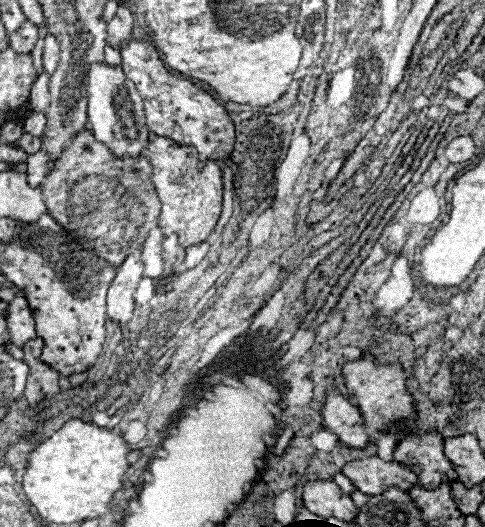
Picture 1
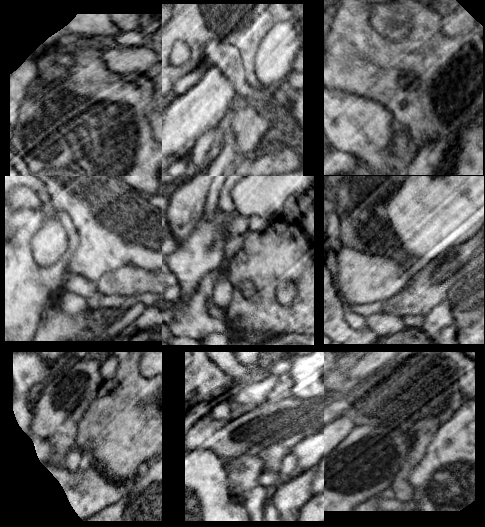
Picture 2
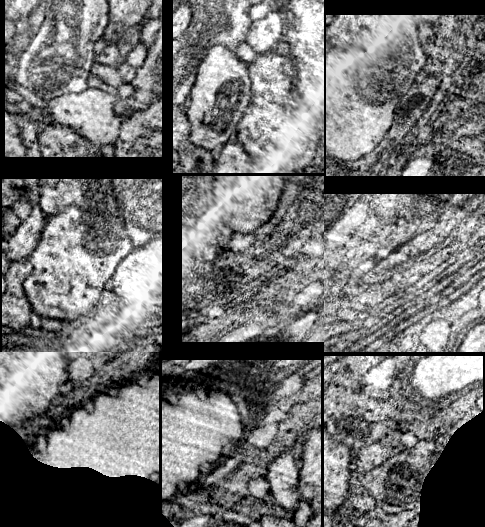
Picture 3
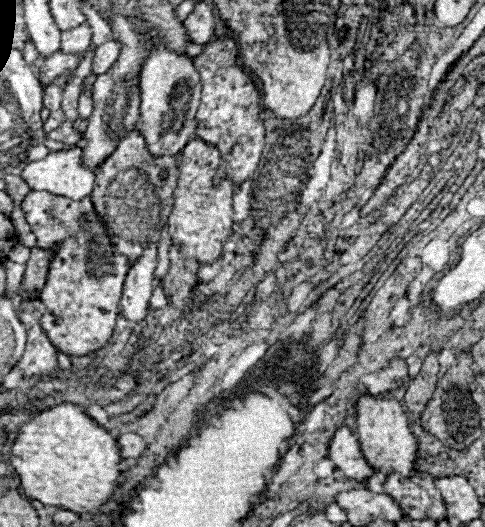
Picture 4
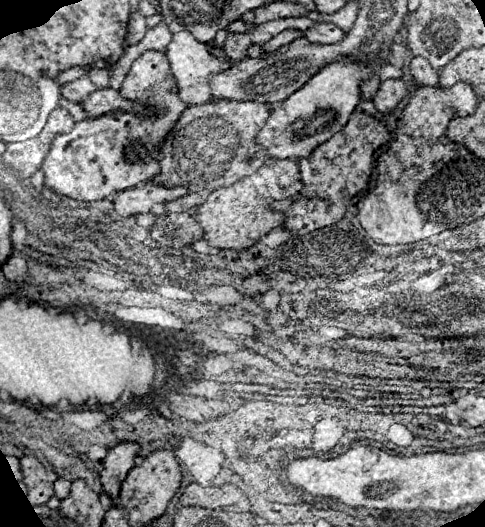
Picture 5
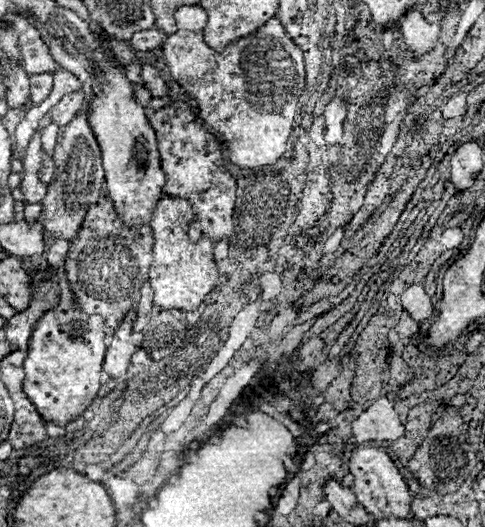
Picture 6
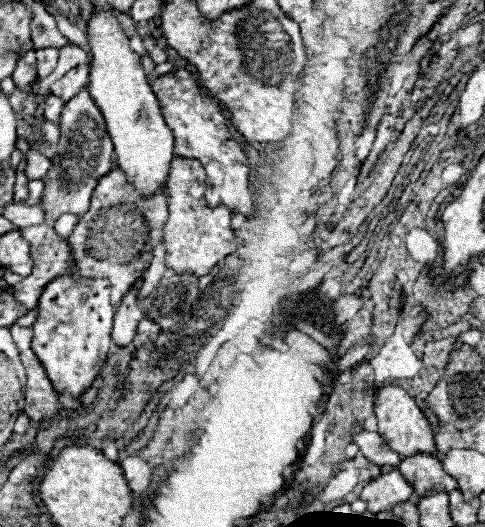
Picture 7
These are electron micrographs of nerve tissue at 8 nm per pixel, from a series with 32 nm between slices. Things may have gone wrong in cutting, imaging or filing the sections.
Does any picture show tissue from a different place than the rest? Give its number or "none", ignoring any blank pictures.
2

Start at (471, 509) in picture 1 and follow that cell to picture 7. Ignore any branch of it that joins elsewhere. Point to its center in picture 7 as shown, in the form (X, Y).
(465, 515)

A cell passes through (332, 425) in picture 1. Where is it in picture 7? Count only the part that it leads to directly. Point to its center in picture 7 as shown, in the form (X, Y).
(374, 448)

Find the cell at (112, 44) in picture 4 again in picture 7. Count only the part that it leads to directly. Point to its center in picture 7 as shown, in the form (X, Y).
(73, 83)

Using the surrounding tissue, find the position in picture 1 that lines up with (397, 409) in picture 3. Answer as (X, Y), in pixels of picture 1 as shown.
(428, 309)

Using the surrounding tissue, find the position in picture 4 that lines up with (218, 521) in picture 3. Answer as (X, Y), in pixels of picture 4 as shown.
(295, 515)

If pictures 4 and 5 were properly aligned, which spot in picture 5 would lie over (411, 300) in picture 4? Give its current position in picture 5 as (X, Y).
(276, 441)

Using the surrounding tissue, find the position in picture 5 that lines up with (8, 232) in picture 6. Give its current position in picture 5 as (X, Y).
(185, 44)

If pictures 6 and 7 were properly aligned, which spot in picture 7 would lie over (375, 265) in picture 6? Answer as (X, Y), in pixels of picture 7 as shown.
(381, 212)

